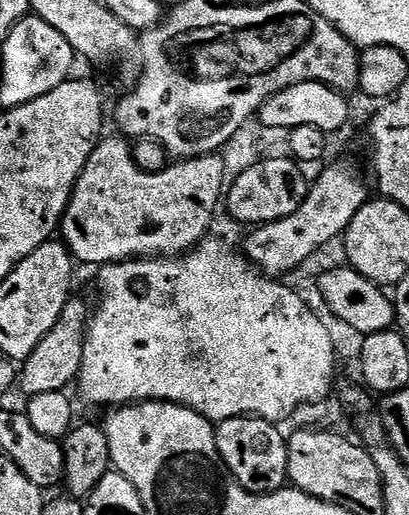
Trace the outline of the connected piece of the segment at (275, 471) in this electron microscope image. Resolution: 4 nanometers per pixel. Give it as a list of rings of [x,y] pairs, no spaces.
[[[238,416],[218,421],[215,429],[217,450],[233,478],[253,494],[269,494],[281,490],[287,479],[287,436],[279,433],[274,423],[258,416]]]

